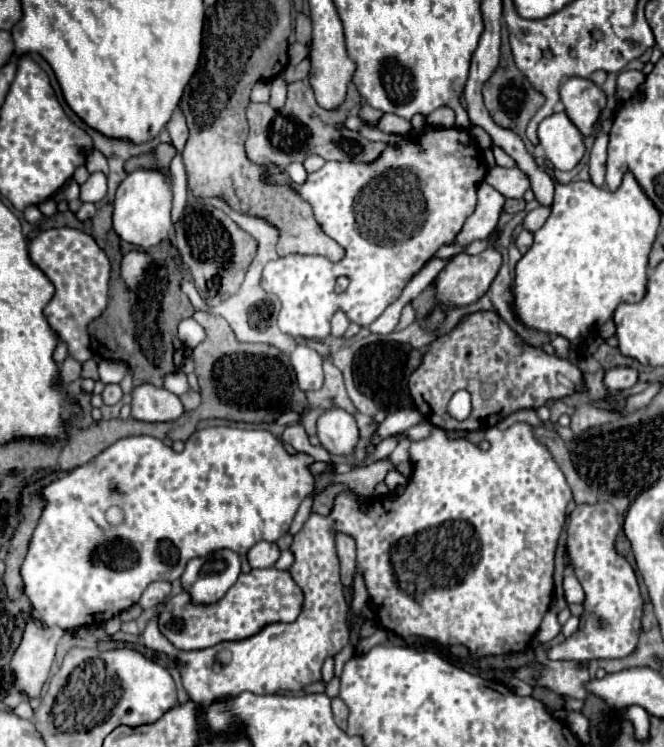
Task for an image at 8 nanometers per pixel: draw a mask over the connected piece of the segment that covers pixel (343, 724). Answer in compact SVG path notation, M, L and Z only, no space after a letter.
M335 697L335 699L331 701L331 705L333 705L333 717L335 717L335 723L337 723L341 729L347 729L347 715L349 715L349 711L347 711L345 703L343 703L339 697Z

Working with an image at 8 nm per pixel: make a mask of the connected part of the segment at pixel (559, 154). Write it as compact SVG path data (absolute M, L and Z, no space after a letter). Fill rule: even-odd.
M565 113L545 117L537 127L537 137L545 151L545 159L559 171L571 171L585 155L583 135Z

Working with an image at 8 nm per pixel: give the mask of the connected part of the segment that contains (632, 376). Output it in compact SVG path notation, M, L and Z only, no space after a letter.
M615 367L605 373L605 385L609 389L631 389L639 381L639 371L631 367Z

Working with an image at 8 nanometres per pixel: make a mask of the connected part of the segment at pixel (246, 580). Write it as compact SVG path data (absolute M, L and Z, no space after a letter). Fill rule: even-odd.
M271 567L271 569L251 569L249 573L241 573L237 583L217 603L195 605L187 591L181 591L179 595L171 597L167 601L167 605L165 605L165 611L161 611L159 629L177 649L181 649L181 651L197 651L197 649L213 647L213 645L217 645L221 641L241 641L241 639L253 637L263 627L267 627L271 623L293 623L299 617L301 609L303 609L303 591L293 581L289 571L279 571L275 567Z

